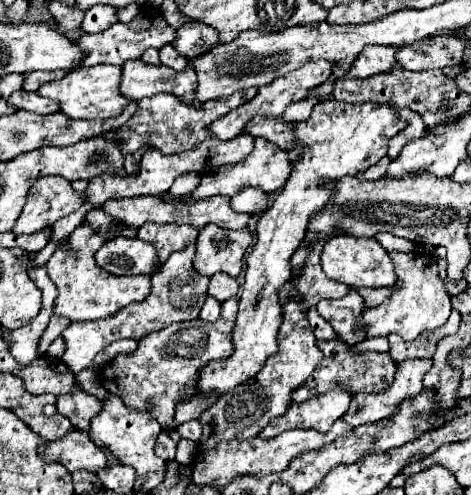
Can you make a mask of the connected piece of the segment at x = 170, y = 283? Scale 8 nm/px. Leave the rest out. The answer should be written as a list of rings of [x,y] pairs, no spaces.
[[[193,243],[187,245],[187,249],[183,249],[183,251],[173,253],[163,263],[163,267],[155,275],[151,275],[151,293],[147,295],[145,301],[131,303],[131,305],[123,307],[117,315],[111,315],[107,319],[71,323],[63,331],[63,339],[65,339],[67,349],[61,357],[61,361],[67,365],[67,369],[73,371],[73,373],[79,373],[79,371],[87,369],[93,363],[93,357],[117,339],[139,341],[145,335],[149,335],[151,331],[159,331],[159,329],[163,329],[171,323],[197,319],[199,311],[205,303],[205,297],[207,297],[209,277],[203,277],[193,269],[193,255],[195,255],[195,245]]]

